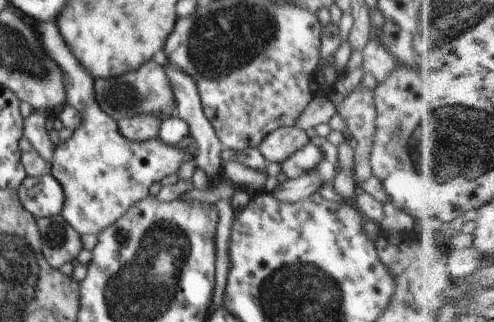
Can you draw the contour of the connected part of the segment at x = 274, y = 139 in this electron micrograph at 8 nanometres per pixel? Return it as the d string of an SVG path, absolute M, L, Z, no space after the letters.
M297 127L278 128L257 147L267 163L283 164L293 153L302 149L311 140L307 133Z

